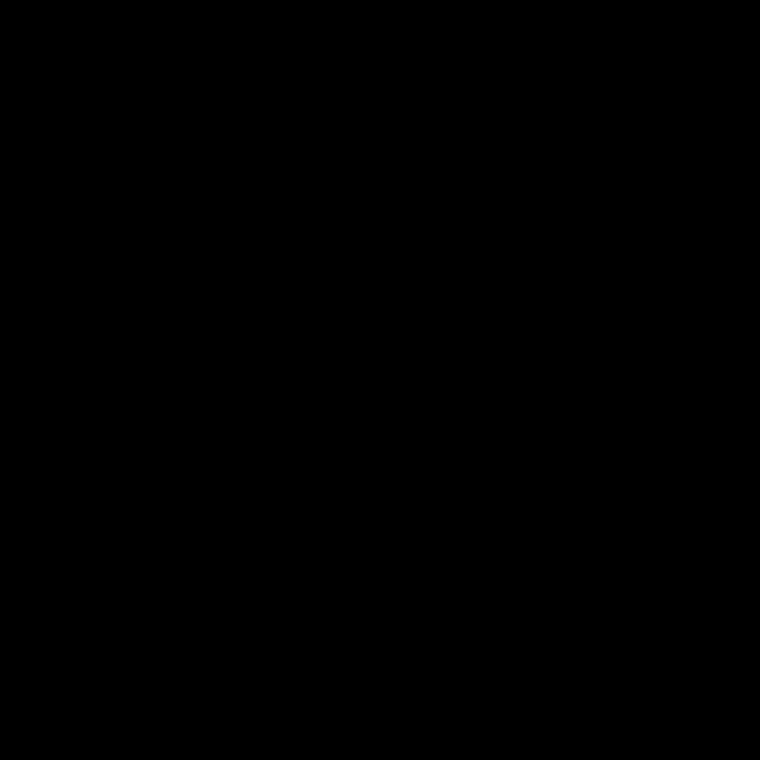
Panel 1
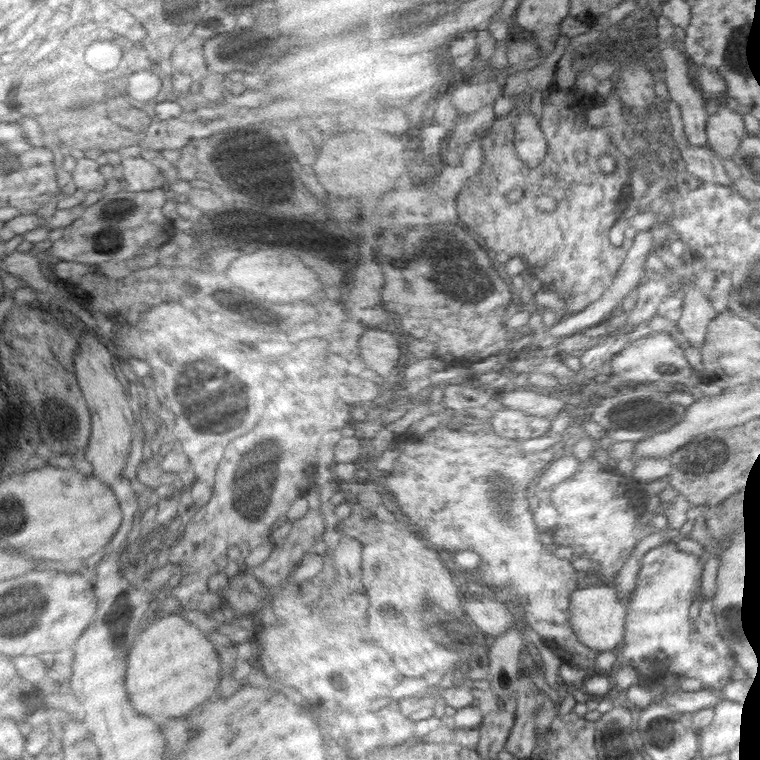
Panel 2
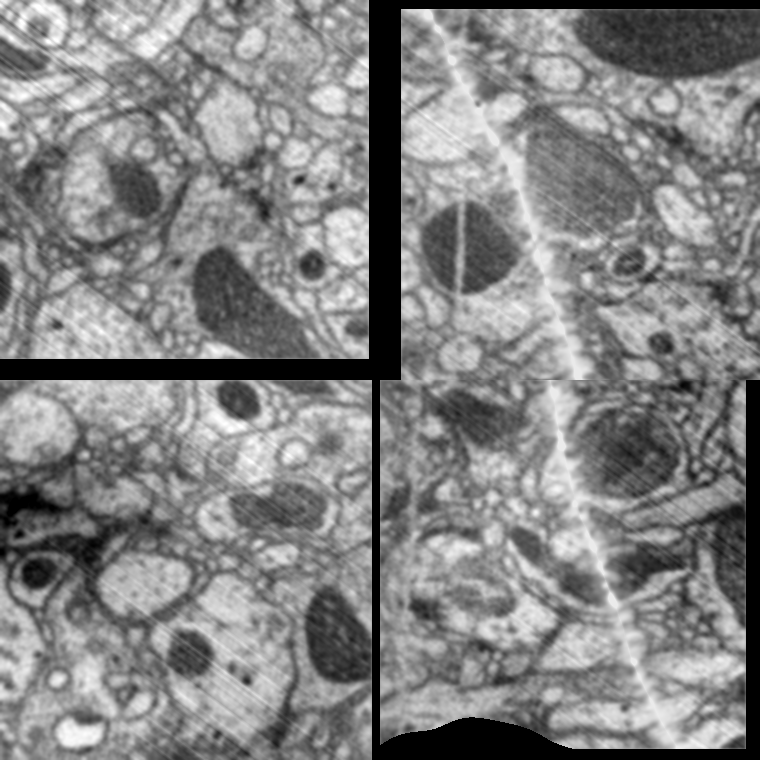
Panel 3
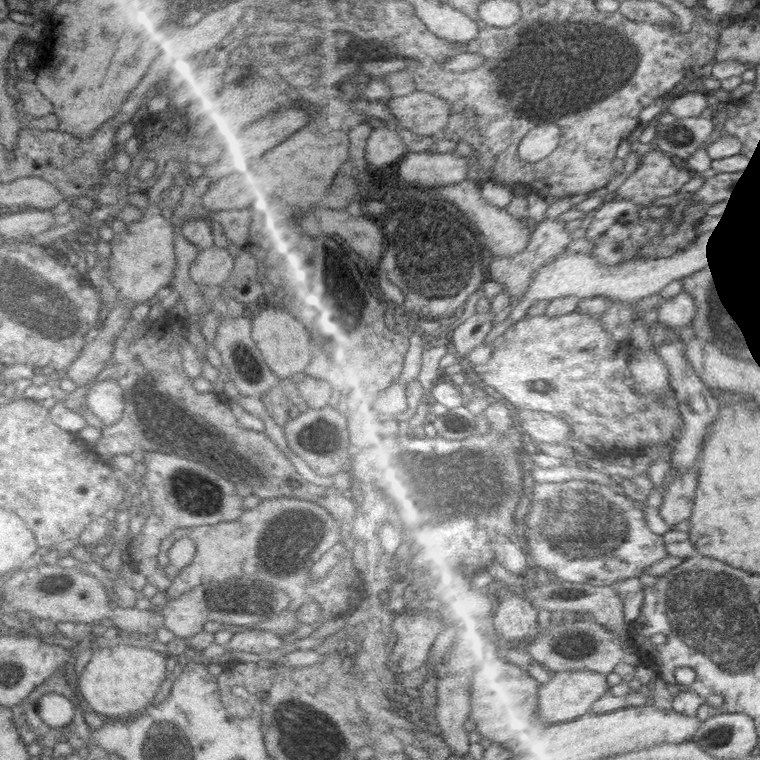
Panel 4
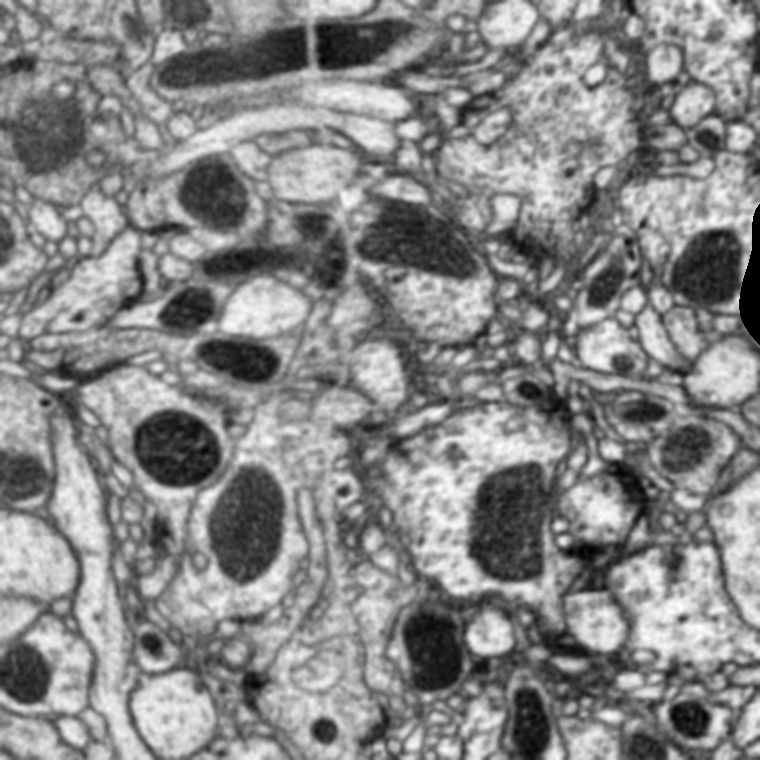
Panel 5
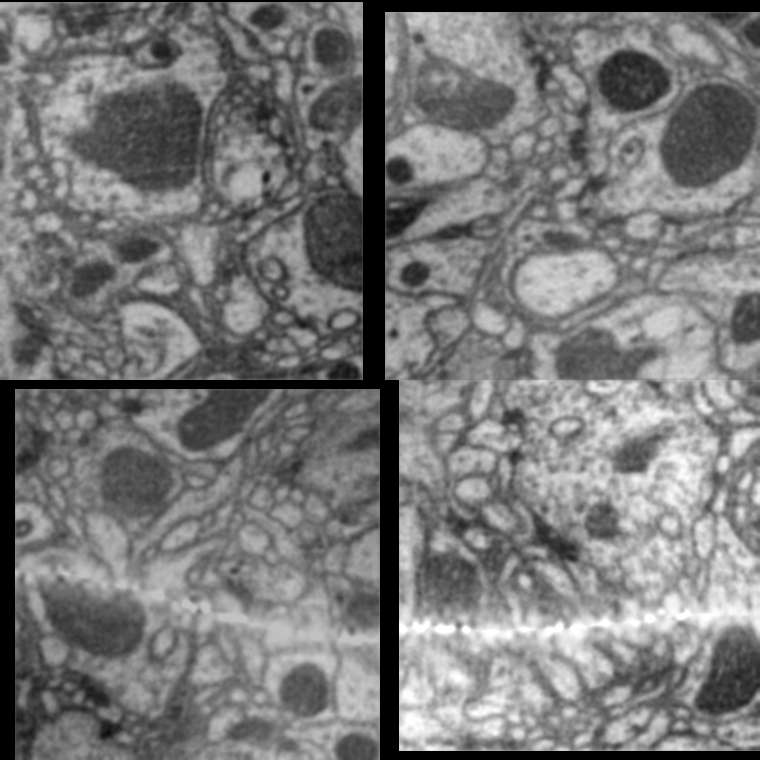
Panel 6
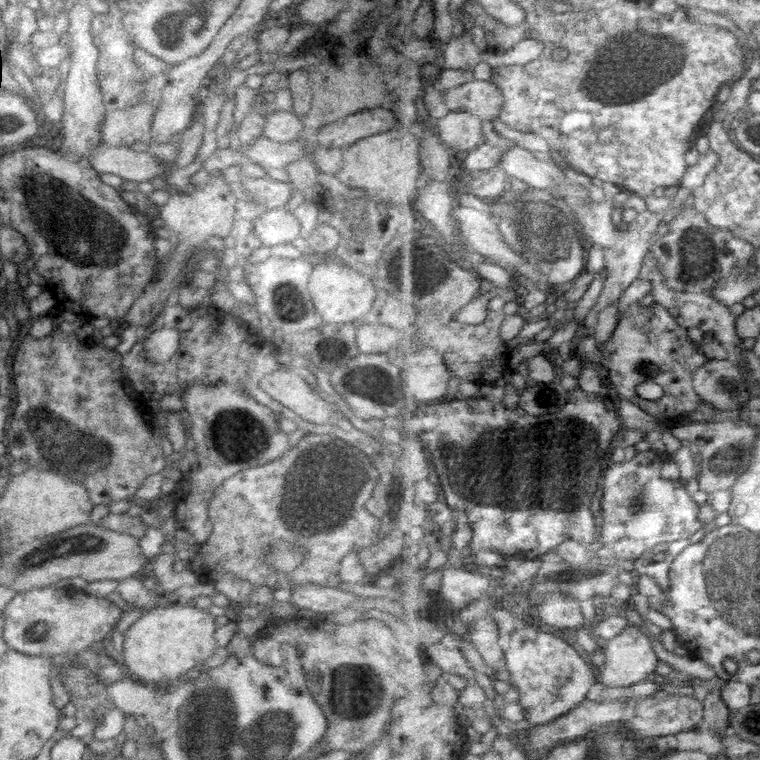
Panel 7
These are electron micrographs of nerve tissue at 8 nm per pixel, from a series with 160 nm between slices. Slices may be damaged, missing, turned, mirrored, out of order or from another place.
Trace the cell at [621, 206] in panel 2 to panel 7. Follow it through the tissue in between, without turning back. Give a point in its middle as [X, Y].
[653, 77]

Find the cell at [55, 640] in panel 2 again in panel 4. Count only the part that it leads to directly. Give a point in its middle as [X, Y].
[8, 667]

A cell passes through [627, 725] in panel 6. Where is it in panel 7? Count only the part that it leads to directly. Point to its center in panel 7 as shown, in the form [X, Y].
[625, 252]

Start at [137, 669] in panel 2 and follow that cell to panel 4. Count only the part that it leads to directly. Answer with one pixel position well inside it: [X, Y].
[122, 682]

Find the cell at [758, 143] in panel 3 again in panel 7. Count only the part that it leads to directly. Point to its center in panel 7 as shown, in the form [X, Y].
[741, 195]

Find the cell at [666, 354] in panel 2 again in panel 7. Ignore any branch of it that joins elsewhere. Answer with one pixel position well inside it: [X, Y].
[649, 345]

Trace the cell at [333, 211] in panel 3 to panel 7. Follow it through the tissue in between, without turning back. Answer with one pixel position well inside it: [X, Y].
[340, 295]

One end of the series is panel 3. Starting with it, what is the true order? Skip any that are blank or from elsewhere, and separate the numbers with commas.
3, 4, 7, 6, 5, 2

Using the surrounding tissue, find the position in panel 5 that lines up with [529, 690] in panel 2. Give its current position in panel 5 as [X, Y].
[517, 700]

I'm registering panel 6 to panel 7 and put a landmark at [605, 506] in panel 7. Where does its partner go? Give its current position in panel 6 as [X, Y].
[207, 165]

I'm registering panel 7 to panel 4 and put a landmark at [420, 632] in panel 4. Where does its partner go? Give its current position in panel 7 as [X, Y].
[455, 585]

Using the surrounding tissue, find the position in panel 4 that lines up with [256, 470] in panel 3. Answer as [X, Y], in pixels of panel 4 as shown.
[211, 564]

